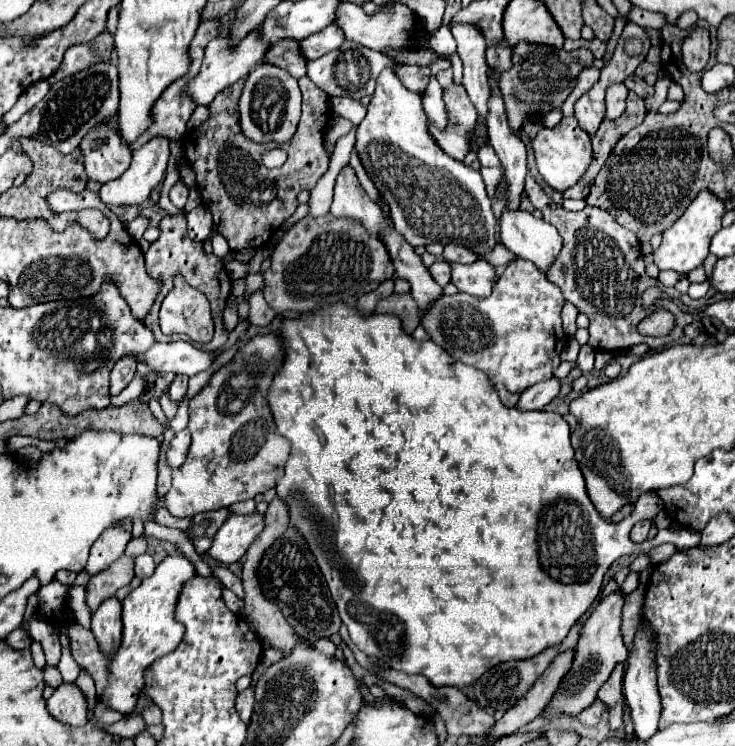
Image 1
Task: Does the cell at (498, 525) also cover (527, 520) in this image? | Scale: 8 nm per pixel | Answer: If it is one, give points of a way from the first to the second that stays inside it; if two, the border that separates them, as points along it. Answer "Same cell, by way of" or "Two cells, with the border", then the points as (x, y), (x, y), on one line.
Same cell, by way of (528, 521)

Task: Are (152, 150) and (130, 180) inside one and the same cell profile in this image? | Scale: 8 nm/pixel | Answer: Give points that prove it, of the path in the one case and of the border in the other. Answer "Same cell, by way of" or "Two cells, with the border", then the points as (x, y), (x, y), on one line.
Same cell, by way of (143, 166)

